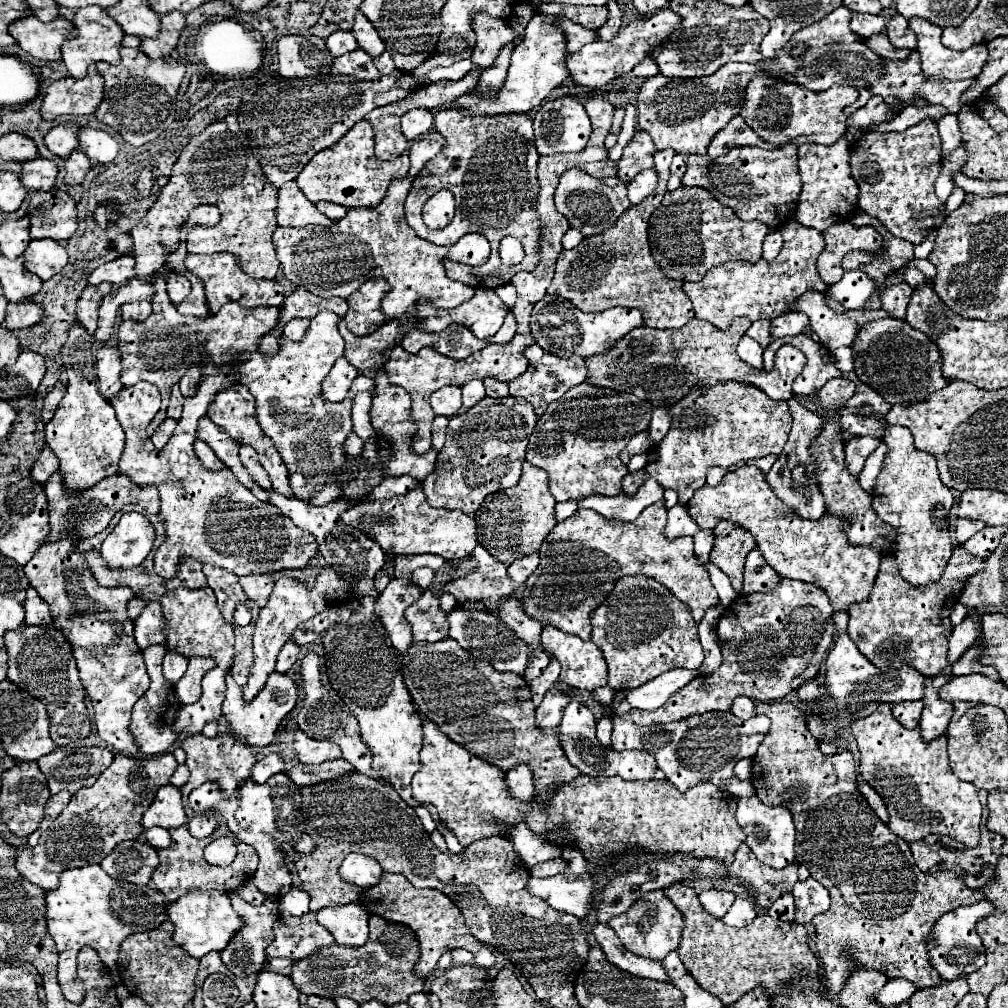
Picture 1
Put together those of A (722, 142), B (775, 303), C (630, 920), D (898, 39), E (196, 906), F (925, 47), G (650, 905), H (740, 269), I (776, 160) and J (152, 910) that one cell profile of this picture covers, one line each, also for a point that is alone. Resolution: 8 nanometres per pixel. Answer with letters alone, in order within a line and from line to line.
A
B H
C G
D
E
F
I
J

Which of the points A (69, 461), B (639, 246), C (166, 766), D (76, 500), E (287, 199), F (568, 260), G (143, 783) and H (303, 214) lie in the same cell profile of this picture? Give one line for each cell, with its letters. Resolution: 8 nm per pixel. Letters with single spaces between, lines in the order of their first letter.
A
B F
C G
D
E H

